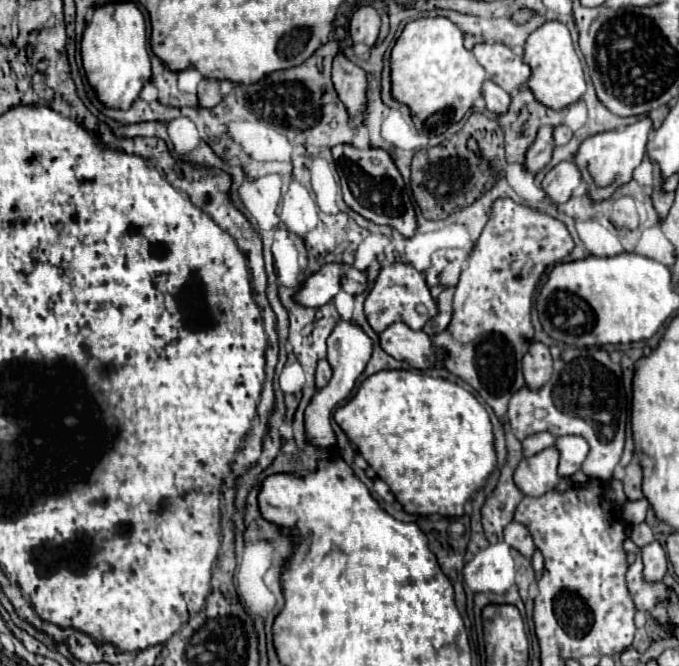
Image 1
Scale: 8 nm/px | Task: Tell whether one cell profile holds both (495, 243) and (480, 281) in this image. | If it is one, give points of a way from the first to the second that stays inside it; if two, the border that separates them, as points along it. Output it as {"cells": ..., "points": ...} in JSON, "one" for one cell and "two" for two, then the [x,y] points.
{"cells":"one","points":[[482,269]]}

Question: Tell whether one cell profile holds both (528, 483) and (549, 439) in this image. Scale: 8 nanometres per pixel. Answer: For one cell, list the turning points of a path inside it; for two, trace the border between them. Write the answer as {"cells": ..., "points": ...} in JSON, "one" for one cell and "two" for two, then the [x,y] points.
{"cells":"two","points":[[524,457],[533,456],[533,454],[538,454],[539,452],[541,452],[541,450],[546,450],[551,446],[555,446]]}

